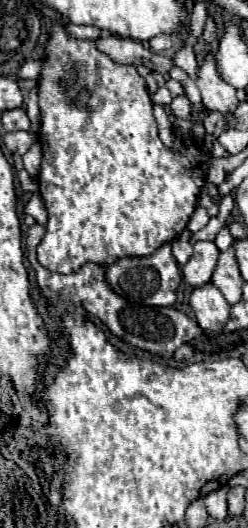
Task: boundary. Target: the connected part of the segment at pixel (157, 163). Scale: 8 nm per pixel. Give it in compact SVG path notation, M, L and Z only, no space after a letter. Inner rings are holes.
M55 25L43 51L37 89L41 109L39 141L43 147L37 179L39 193L49 213L47 233L37 247L39 263L49 271L69 275L89 261L113 265L123 257L147 257L163 243L177 239L195 211L199 189L205 185L207 163L203 163L205 155L199 145L189 145L189 149L181 149L179 153L171 153L163 147L157 135L147 83L137 73L135 65L115 63L97 49L95 41L75 39L69 35L67 25ZM83 63L87 63L87 69L97 71L97 77L91 81L93 85L79 79L79 67L83 67Z

